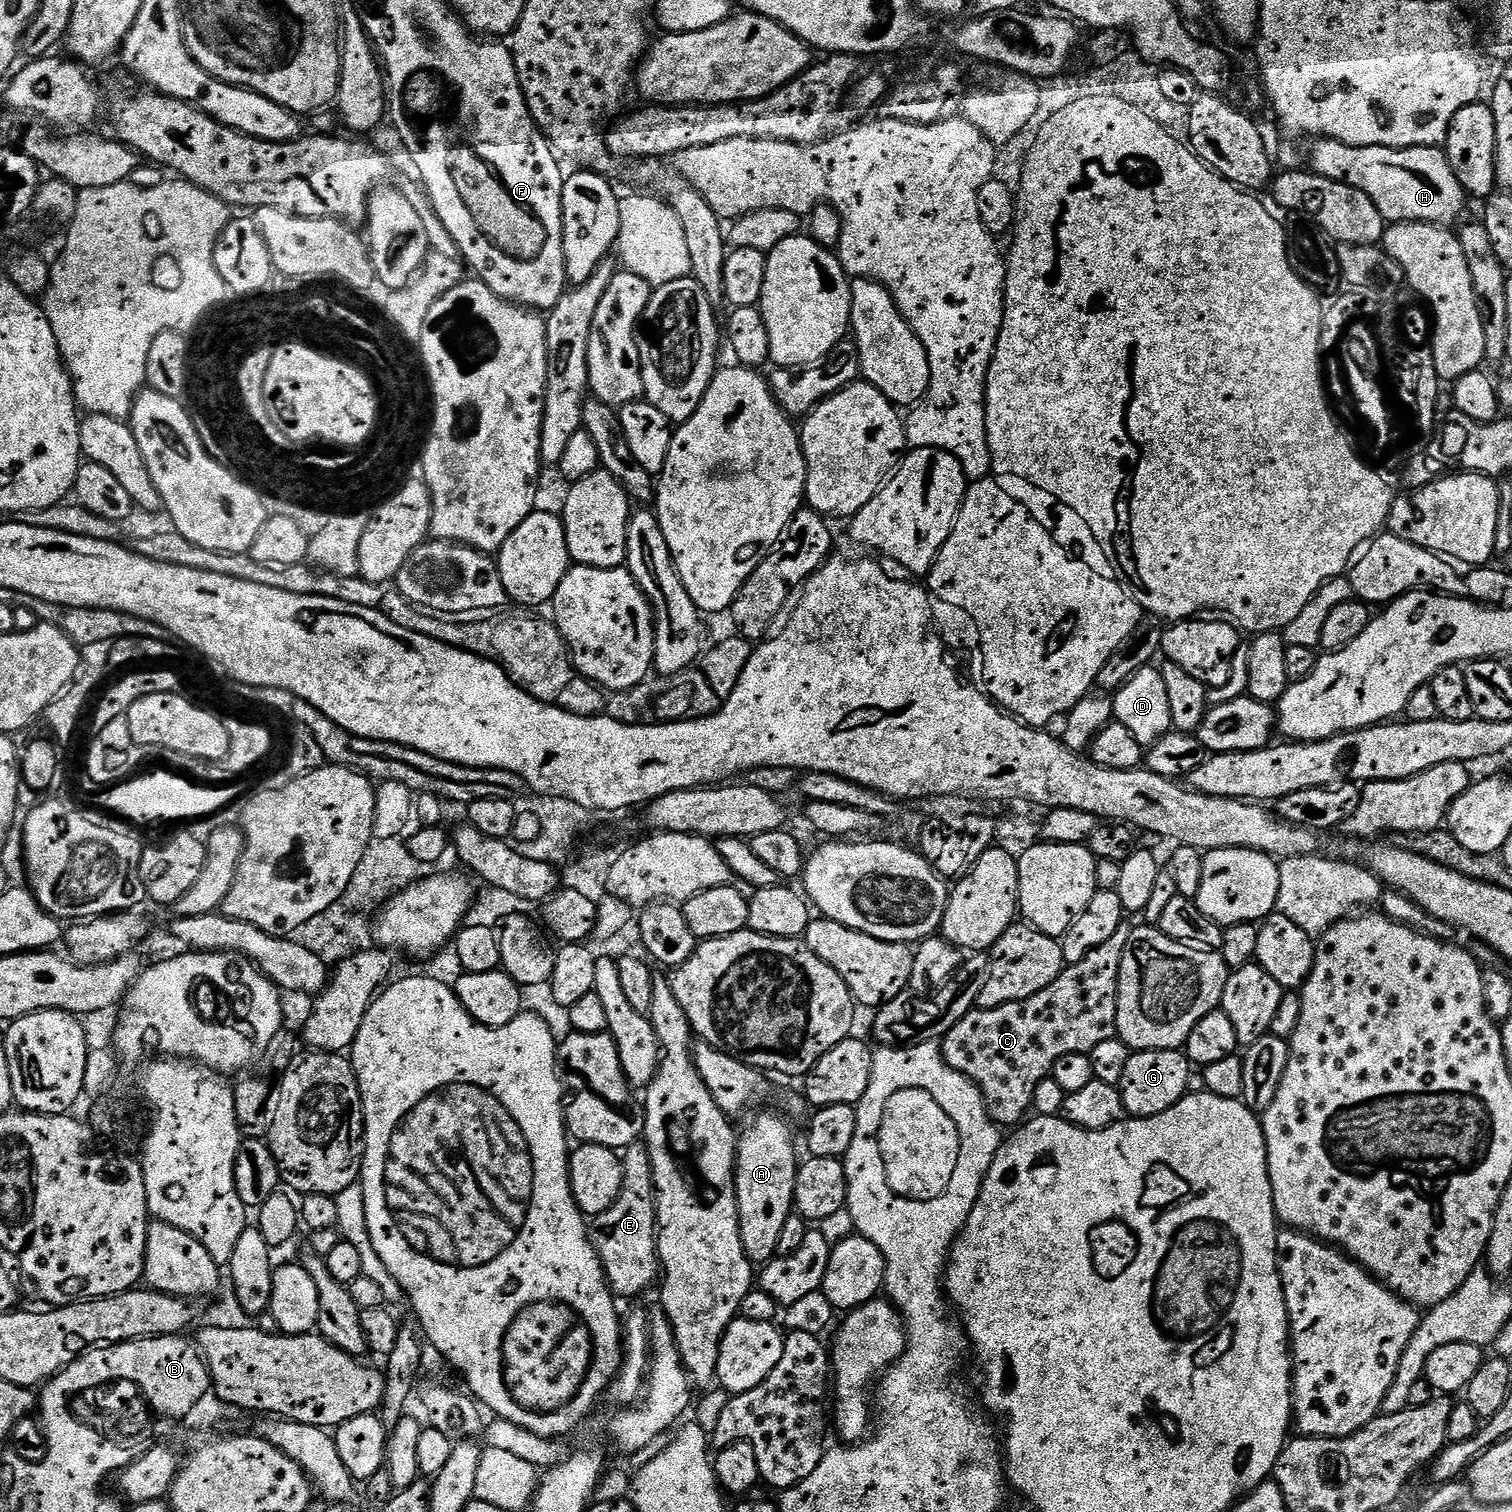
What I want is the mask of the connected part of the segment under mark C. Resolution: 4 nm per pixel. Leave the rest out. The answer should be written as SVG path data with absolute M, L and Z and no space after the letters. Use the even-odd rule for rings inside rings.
M1120 927L1114 938L1110 938L1110 942L1086 954L1082 962L1067 965L1064 972L1058 978L1054 978L1050 986L1046 986L1046 990L1038 990L1038 994L1030 998L1006 1002L1002 1006L993 1008L977 1006L944 1035L942 1053L945 1061L979 1085L997 1125L1019 1125L1033 1111L1035 1091L1044 1079L1051 1077L1052 1067L1058 1062L1058 1058L1075 1052L1090 1054L1094 1046L1098 1046L1098 1042L1117 1039L1118 974L1122 966L1122 954L1130 942L1131 933L1131 927Z

